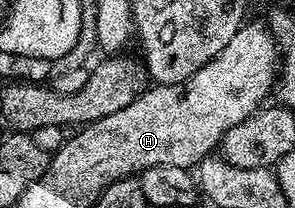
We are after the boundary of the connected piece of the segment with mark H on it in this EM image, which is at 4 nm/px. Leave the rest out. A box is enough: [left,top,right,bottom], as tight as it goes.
[58,22,277,189]

